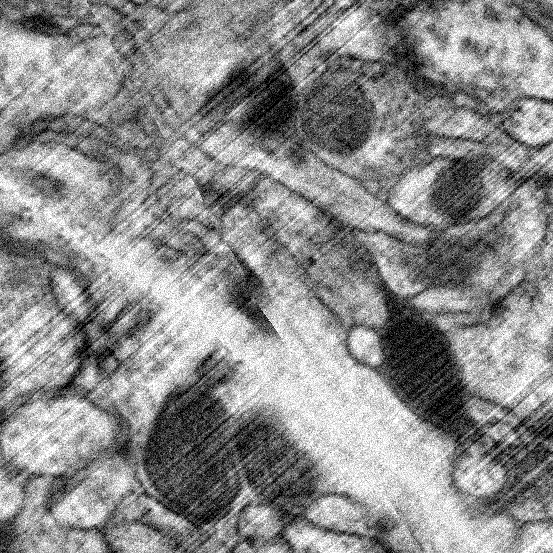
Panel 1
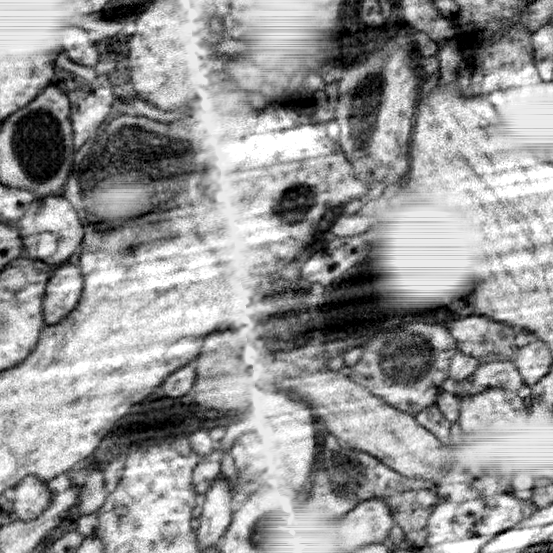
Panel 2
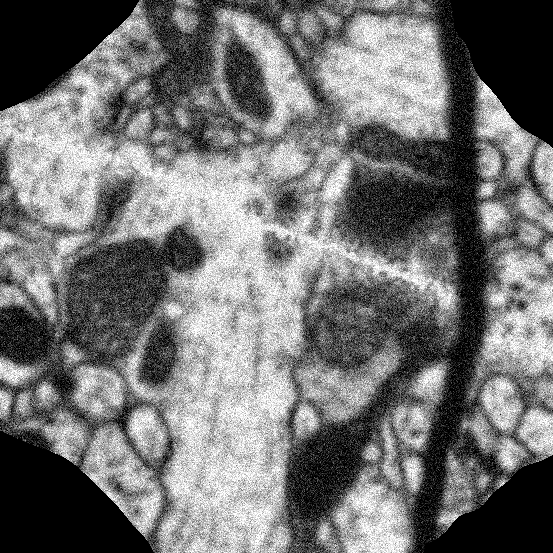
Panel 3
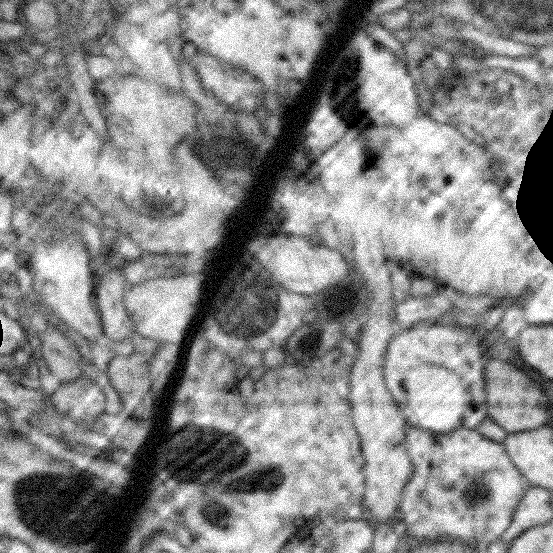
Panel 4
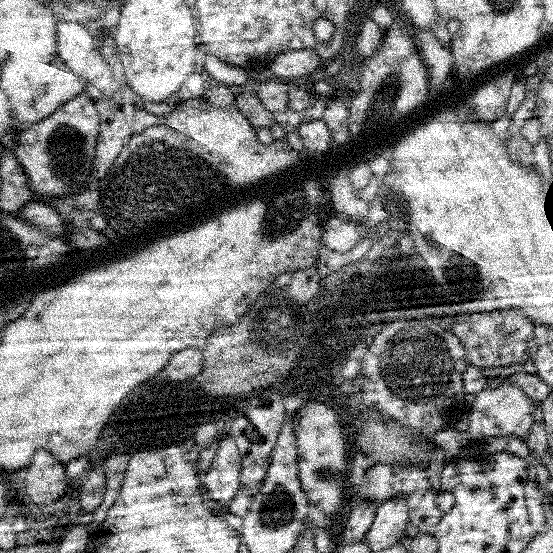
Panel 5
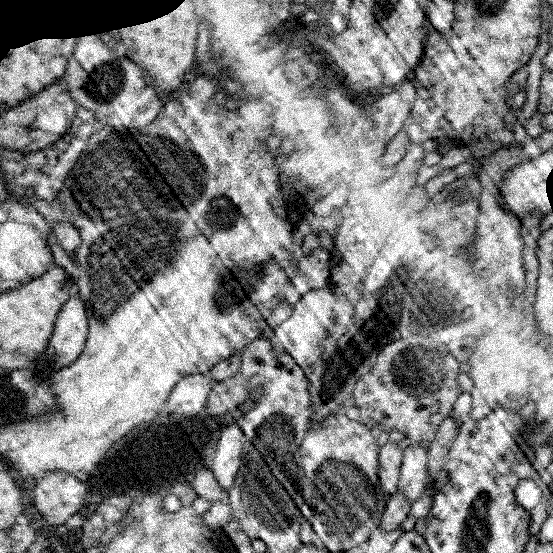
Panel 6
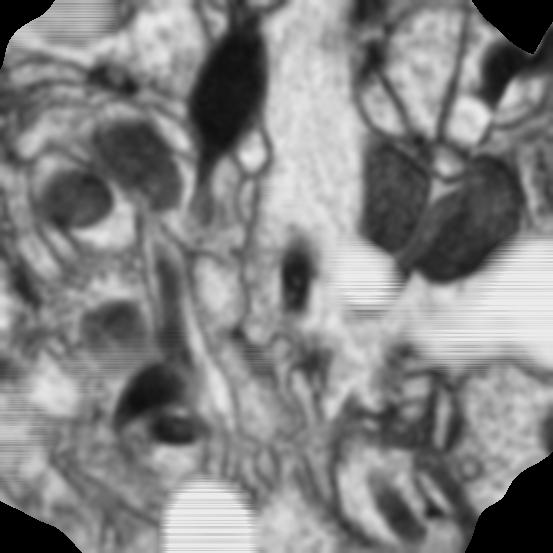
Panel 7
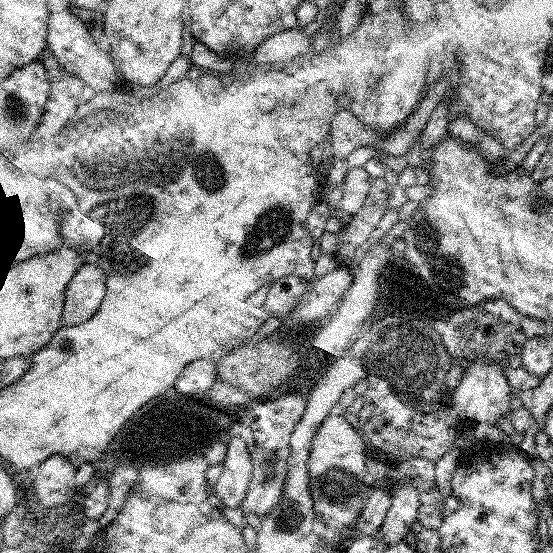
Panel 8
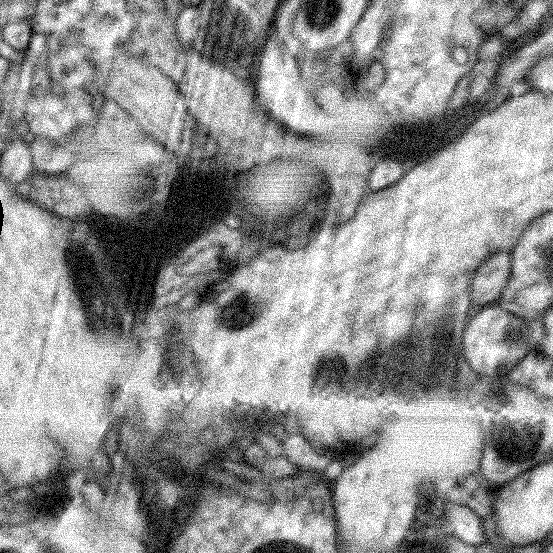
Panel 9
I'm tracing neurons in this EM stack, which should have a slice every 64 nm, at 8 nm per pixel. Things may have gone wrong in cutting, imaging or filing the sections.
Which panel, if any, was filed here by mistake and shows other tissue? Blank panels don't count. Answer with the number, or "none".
4

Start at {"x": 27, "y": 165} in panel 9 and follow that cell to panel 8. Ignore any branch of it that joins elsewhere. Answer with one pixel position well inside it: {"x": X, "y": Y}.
{"x": 540, "y": 356}

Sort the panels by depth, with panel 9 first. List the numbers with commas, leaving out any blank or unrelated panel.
9, 2, 3, 5, 8, 1, 7, 6

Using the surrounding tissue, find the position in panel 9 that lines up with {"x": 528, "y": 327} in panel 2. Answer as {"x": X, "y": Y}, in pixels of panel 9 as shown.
{"x": 15, "y": 201}

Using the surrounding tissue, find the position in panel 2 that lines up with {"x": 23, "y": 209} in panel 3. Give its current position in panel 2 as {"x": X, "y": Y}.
{"x": 130, "y": 51}

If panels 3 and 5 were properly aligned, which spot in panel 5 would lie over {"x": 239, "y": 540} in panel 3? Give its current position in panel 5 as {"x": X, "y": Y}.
{"x": 56, "y": 406}

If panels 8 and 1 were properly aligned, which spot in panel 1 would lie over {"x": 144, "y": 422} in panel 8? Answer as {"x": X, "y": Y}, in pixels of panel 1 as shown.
{"x": 414, "y": 393}

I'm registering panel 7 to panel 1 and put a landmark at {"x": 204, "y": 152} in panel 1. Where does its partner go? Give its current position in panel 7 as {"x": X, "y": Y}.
{"x": 234, "y": 403}

